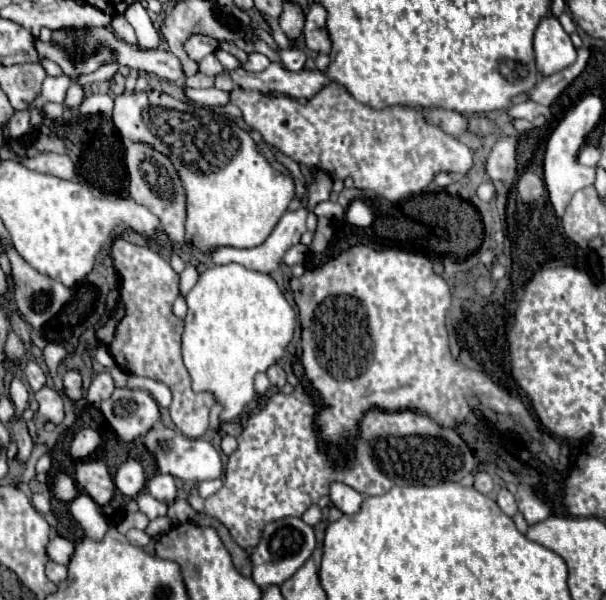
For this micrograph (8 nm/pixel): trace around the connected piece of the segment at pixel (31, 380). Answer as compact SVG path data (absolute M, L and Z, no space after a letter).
M35 360L25 362L25 366L23 366L23 374L25 374L25 382L31 386L33 392L37 392L39 388L45 386L45 374L43 374L43 370L39 368L39 364L37 364Z

